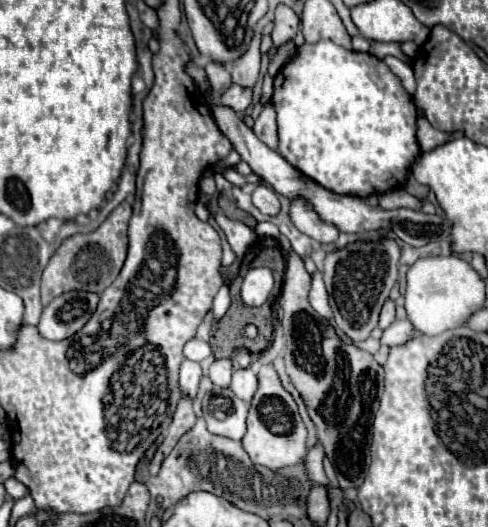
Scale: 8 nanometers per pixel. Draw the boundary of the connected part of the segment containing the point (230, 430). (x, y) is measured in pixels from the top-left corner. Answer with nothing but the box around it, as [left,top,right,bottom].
[202,389,248,441]

